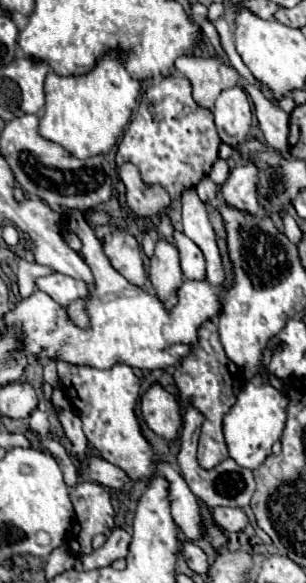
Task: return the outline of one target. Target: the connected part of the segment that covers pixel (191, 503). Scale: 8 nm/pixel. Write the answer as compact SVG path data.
M165 463L165 479L169 479L169 483L173 483L171 515L173 515L175 523L181 527L183 535L191 541L201 539L201 537L207 539L205 531L201 529L201 513L199 513L197 497L189 491L185 479L181 479L181 473Z

